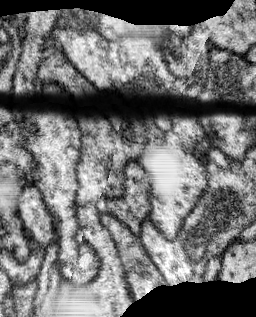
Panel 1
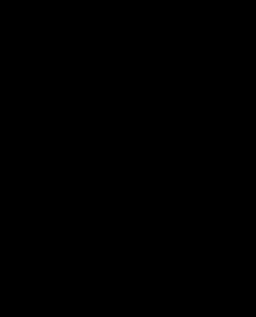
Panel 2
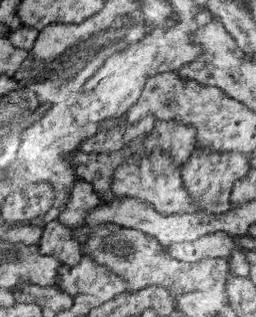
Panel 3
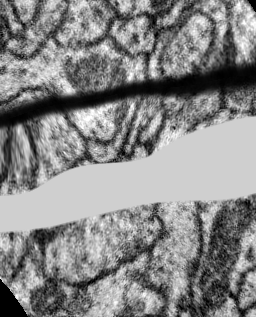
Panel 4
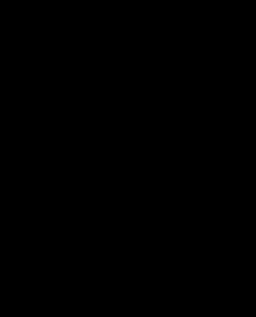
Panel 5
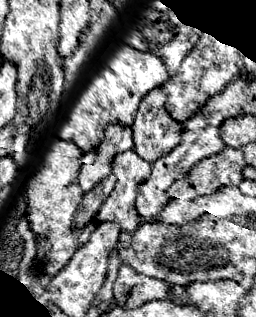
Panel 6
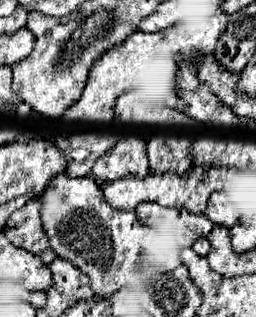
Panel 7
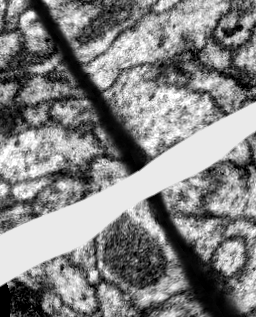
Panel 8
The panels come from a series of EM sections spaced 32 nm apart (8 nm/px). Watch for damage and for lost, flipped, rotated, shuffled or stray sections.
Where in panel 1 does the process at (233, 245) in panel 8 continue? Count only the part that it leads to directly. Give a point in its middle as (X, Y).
(84, 269)

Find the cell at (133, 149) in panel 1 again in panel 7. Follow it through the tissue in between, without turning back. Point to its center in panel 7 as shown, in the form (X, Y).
(128, 156)

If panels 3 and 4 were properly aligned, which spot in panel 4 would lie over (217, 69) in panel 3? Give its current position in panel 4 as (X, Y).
(127, 283)

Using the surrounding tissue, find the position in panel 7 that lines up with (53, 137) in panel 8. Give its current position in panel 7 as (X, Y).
(17, 155)

